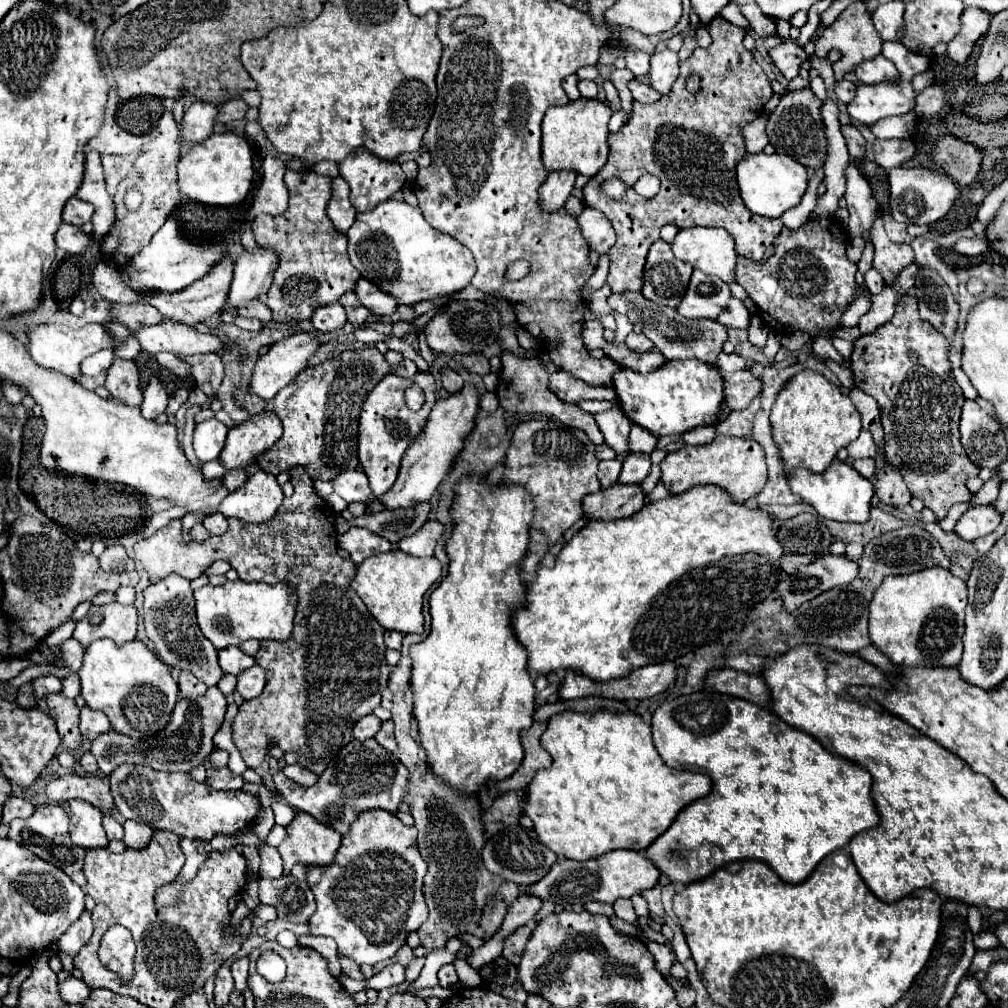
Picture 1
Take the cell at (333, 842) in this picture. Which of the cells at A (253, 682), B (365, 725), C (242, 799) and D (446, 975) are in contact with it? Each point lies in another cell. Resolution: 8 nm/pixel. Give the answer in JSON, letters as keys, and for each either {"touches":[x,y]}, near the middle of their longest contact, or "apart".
{"A":"apart","B":"apart","C":"apart","D":"apart"}

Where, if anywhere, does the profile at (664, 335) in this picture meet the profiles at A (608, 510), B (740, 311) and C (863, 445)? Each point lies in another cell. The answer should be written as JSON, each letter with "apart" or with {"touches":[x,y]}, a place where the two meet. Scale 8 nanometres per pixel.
{"A":"apart","B":{"touches":[723,323]},"C":"apart"}

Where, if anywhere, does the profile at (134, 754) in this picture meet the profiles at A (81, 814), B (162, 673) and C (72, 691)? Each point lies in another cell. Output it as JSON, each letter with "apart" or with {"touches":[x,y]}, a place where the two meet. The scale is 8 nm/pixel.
{"A":"apart","B":{"touches":[151,734]},"C":"apart"}

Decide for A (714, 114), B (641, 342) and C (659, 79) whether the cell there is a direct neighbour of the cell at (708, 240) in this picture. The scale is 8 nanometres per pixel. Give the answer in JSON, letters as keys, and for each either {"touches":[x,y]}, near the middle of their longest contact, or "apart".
{"A":{"touches":[716,226]},"B":"apart","C":"apart"}

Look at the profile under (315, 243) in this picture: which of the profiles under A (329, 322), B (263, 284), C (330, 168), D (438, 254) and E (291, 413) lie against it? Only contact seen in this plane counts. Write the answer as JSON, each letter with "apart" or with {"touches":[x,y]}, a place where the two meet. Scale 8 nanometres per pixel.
{"A":{"touches":[322,306]},"B":{"touches":[277,263]},"C":{"touches":[319,173]},"D":{"touches":[365,277]},"E":"apart"}

